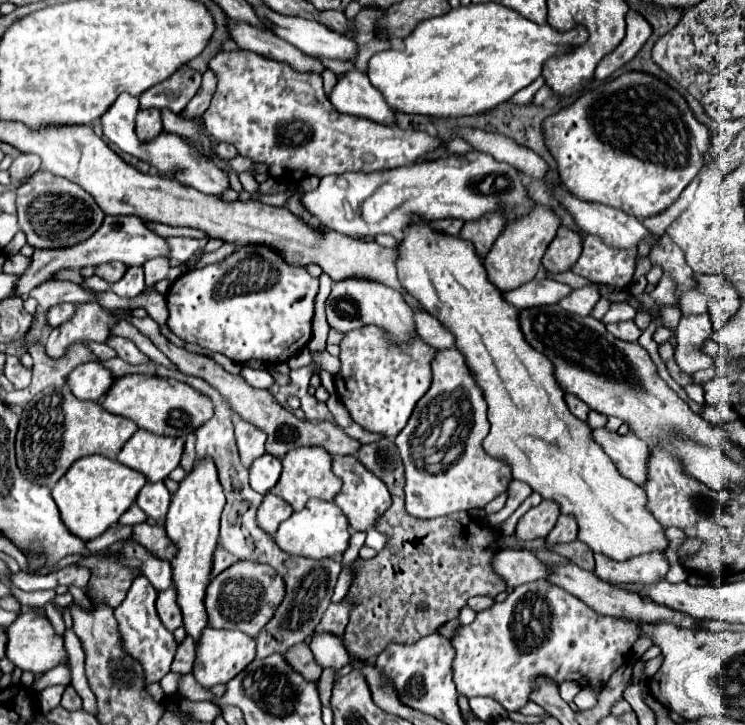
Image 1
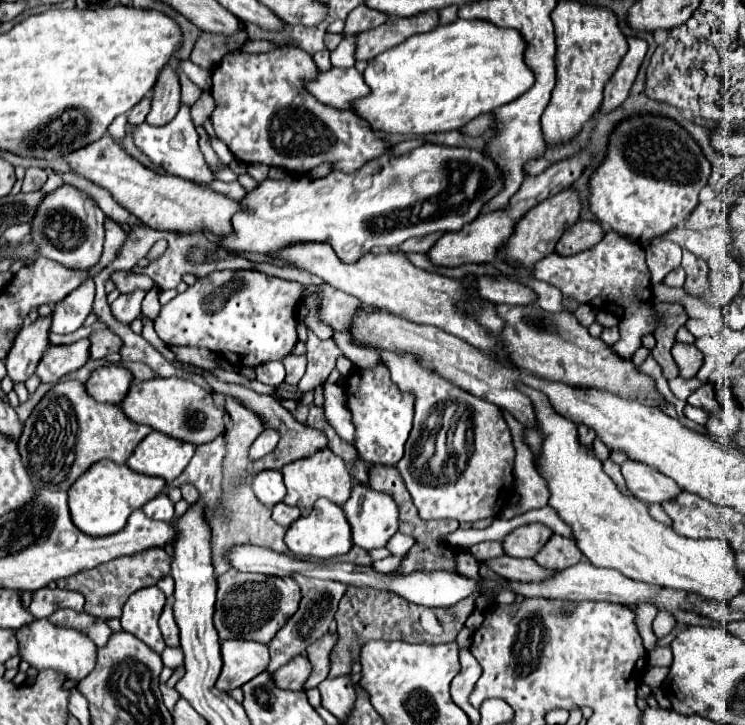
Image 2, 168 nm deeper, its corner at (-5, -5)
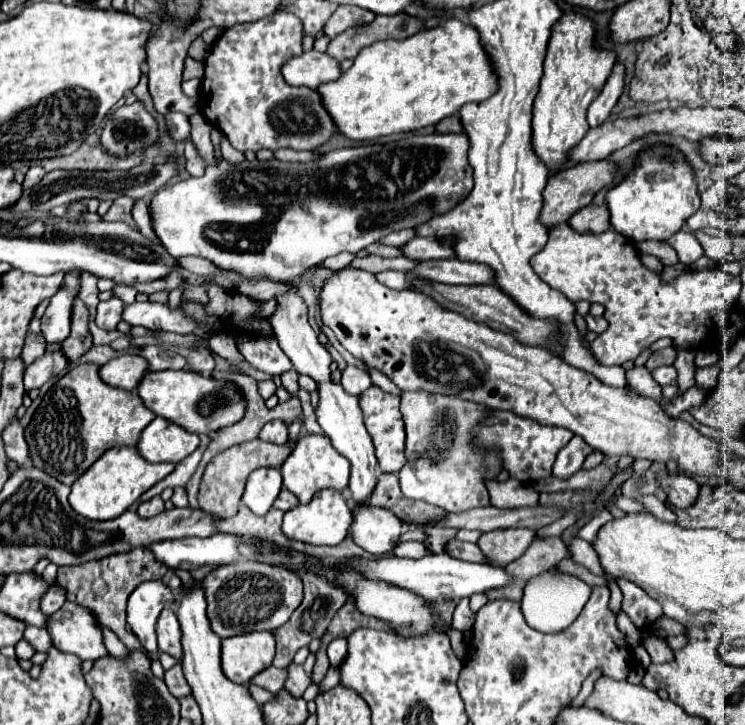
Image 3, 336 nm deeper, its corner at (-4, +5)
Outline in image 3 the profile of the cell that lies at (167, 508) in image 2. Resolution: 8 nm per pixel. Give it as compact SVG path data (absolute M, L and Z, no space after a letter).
M154 497L154 499L150 499L150 501L146 501L146 503L142 503L142 505L138 507L138 515L144 517L144 519L156 517L156 515L162 513L162 511L164 511L164 501L162 501L160 497Z

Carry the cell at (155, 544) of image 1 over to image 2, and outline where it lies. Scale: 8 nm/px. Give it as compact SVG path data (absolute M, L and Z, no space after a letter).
M151 547L145 551L139 551L131 557L117 557L109 563L101 563L99 567L79 571L67 579L59 579L57 587L63 589L75 589L85 595L85 613L91 613L99 619L119 617L123 603L129 599L131 593L135 593L141 587L155 585L163 575L171 573L171 557L163 547Z

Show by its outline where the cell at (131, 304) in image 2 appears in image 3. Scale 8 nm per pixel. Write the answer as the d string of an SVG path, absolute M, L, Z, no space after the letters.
M112 297L112 299L108 299L108 301L102 301L100 305L98 305L98 313L96 313L96 325L100 327L100 329L106 329L106 331L112 331L112 329L116 329L116 325L118 325L118 321L120 321L120 313L122 313L122 301L120 299L116 299L116 297Z

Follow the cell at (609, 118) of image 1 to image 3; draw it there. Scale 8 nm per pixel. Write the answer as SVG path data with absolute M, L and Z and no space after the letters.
M658 145L644 151L638 167L620 185L606 193L606 205L610 211L612 229L638 243L646 239L670 239L682 229L684 221L698 211L700 201L694 173L684 161L682 153L674 151L672 147Z

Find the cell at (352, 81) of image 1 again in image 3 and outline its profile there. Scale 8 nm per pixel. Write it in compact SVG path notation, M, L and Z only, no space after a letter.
M308 51L286 61L280 73L288 85L304 85L316 89L320 83L334 81L340 75L340 67L338 61L334 61L326 53Z

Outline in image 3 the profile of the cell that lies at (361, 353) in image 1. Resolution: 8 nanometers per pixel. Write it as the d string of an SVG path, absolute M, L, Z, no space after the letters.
M372 385L368 391L364 391L360 395L360 409L364 413L364 423L366 423L366 429L368 429L370 437L372 437L374 449L376 449L376 459L378 459L380 469L384 473L398 473L404 467L404 463L406 463L404 433L402 433L402 415L398 413L398 409L400 409L400 397L384 393L376 385Z

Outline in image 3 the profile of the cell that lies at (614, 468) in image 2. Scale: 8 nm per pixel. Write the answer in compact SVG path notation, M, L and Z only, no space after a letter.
M646 495L646 497L638 497L640 501L642 501L642 505L654 515L654 517L658 517L660 521L666 521L666 523L676 523L676 515L670 511L670 509L666 509L664 507L664 503L662 501L658 501L656 497L652 497L652 495Z

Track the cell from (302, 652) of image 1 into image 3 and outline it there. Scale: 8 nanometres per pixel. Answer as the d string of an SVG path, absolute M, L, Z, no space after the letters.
M268 667L260 671L254 679L250 679L252 685L258 685L270 693L278 693L284 687L284 681L286 681L286 669L274 669L274 667Z

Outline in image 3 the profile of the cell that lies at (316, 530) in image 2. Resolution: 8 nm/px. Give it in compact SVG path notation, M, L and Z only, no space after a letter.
M322 489L314 495L314 499L308 505L296 505L294 509L286 511L282 531L286 533L286 537L302 543L338 545L348 535L350 523L352 523L352 509L348 507L342 493L334 489Z

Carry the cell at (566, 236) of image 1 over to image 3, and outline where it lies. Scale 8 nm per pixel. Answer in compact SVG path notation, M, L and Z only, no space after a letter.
M590 203L572 215L568 219L568 225L578 233L602 233L602 231L610 229L608 217L610 217L610 213L604 205L598 207L594 203Z

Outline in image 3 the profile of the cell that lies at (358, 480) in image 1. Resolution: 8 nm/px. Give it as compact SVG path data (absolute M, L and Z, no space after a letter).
M366 505L366 509L358 509L358 513L354 513L354 521L352 521L354 543L360 545L370 555L380 557L380 555L392 553L400 541L400 535L402 535L402 521L388 509L378 509L378 507Z

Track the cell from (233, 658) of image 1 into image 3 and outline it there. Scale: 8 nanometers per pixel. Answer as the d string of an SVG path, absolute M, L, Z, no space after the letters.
M254 631L238 637L222 639L222 671L240 685L246 685L256 673L272 665L274 635L270 631Z

